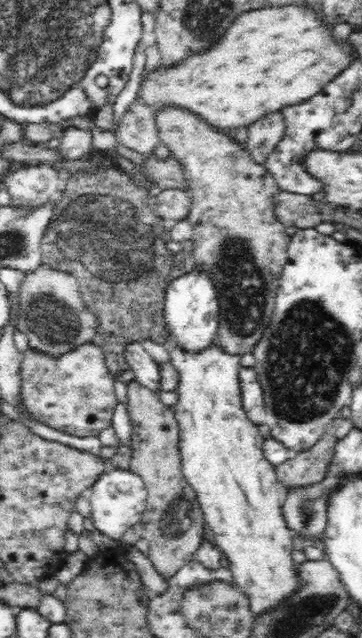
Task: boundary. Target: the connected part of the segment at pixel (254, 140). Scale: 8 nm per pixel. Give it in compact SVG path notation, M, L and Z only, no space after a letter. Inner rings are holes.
M268 114L248 128L248 140L242 146L254 162L265 163L266 156L272 153L282 134L284 125L281 114Z

